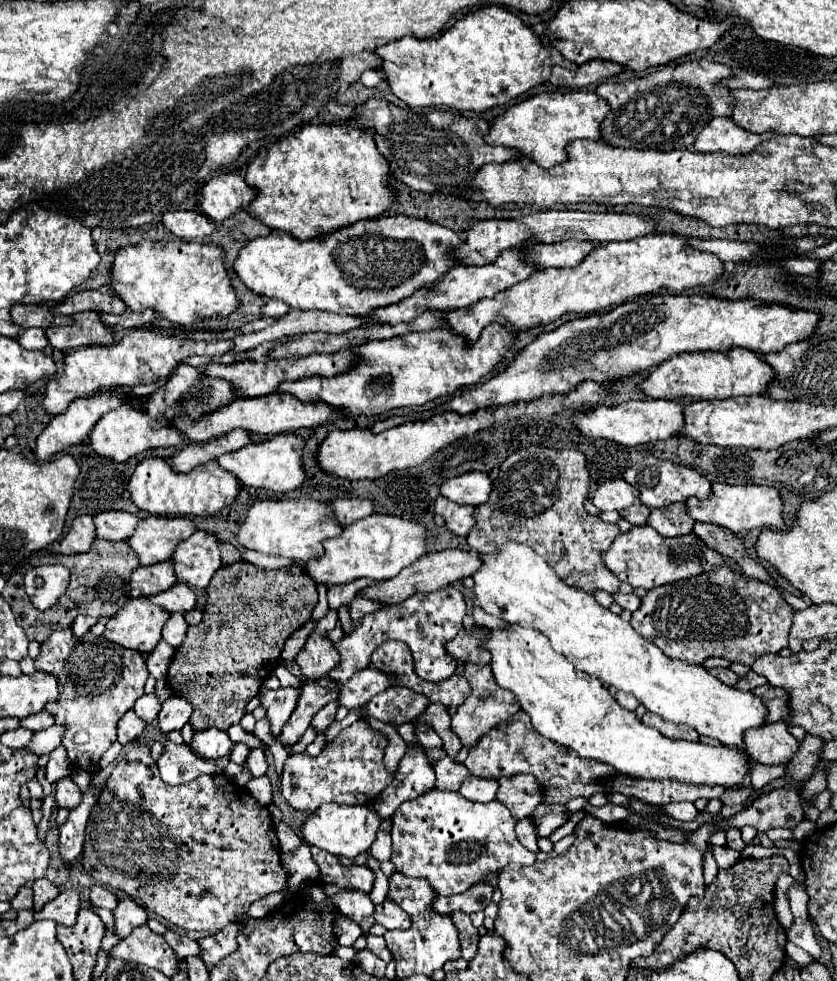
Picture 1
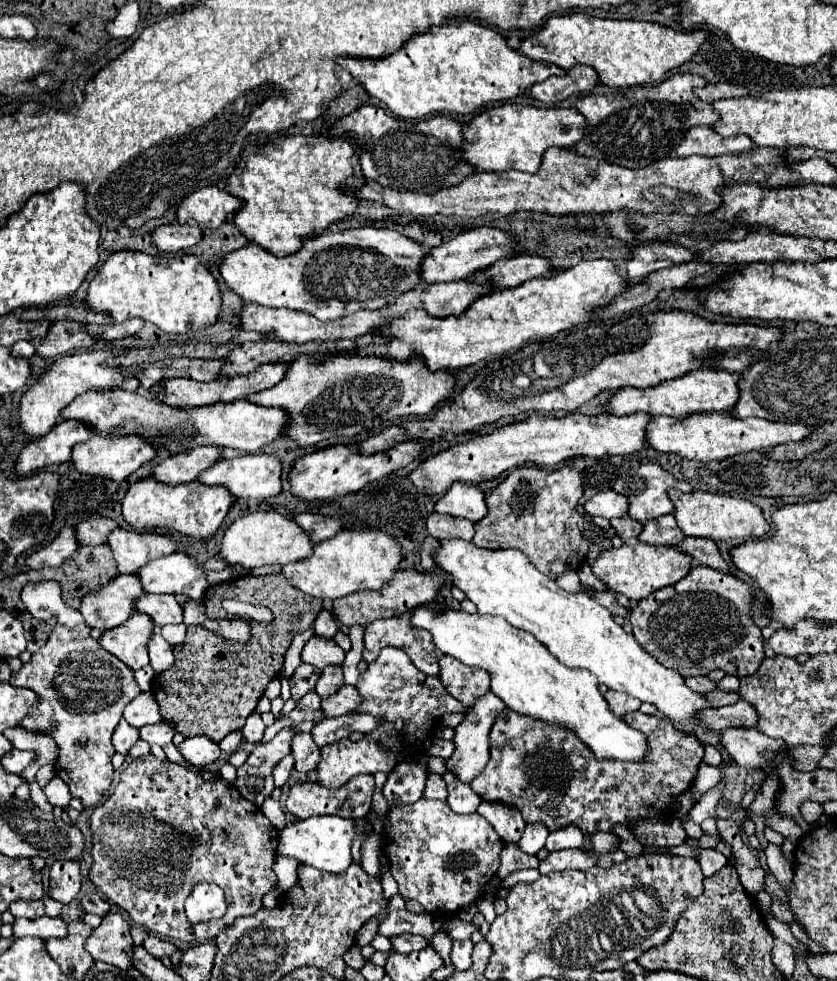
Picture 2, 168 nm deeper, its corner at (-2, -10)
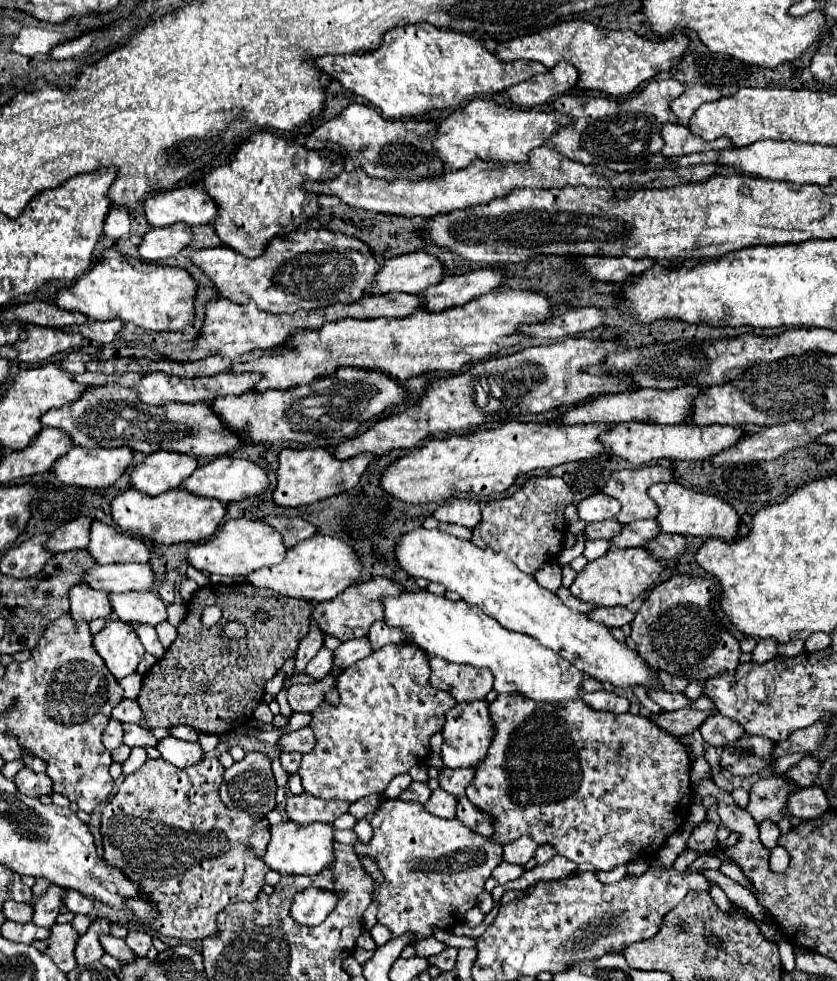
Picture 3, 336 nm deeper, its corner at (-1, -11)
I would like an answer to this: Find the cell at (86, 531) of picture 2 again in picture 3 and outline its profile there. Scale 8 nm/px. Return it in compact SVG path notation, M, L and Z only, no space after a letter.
M79 517L73 519L59 529L55 529L49 535L49 541L45 543L45 549L49 553L63 553L63 551L73 551L73 549L85 549L89 543L89 517Z

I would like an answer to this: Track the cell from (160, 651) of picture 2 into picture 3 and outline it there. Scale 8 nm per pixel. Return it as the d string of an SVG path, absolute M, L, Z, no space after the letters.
M137 623L137 625L133 625L133 627L135 627L135 633L139 635L145 651L151 653L151 655L155 655L155 657L159 659L159 657L165 653L165 649L161 647L161 643L159 643L159 639L157 639L155 627L153 627L153 625L145 625L145 623Z

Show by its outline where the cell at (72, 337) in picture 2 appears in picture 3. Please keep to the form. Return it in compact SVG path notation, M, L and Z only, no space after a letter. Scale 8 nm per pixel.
M23 323L23 329L27 333L25 341L17 341L15 349L19 351L19 361L23 363L43 363L51 359L53 355L71 351L81 345L83 337L81 335L69 335L53 327L39 327L39 325L29 325Z

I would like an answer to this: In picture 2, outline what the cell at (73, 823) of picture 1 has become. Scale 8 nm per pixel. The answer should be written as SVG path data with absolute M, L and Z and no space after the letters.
M54 860L50 870L50 896L62 904L76 898L80 890L80 862L78 860Z

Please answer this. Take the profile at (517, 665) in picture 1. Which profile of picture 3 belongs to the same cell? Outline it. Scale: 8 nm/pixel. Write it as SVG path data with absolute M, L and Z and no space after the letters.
M427 589L403 591L395 597L383 597L381 605L385 611L385 619L383 619L385 625L399 627L403 631L403 635L407 635L415 645L425 649L429 655L443 657L449 663L491 669L491 673L495 677L497 693L525 693L527 697L533 697L535 701L565 701L565 699L573 699L573 697L581 695L583 673L575 665L571 665L569 661L565 661L563 657L553 653L551 649L545 649L537 639L501 627L499 621L485 615L477 605L469 605L463 599L451 601L445 595L435 595Z

